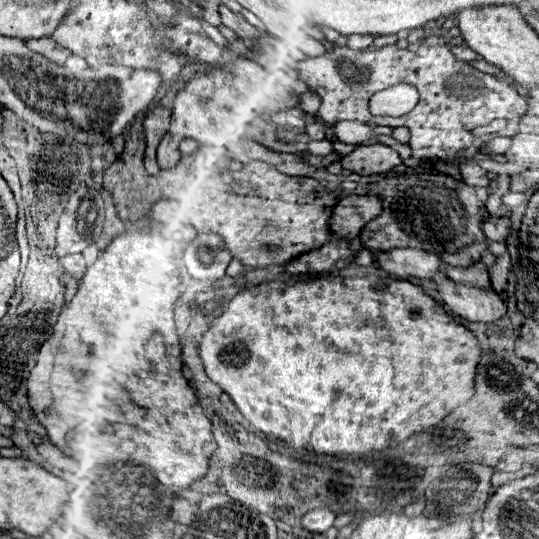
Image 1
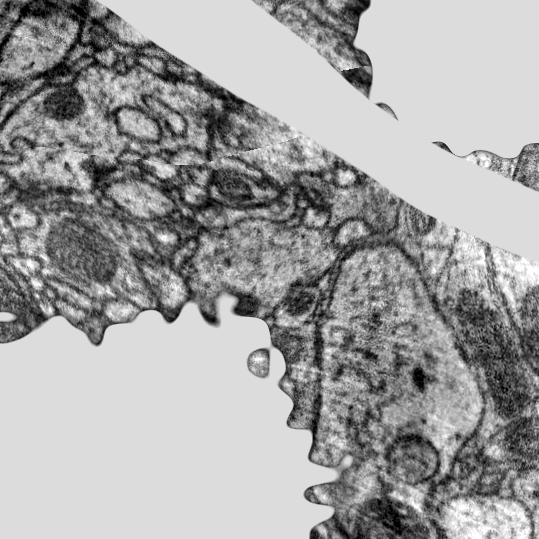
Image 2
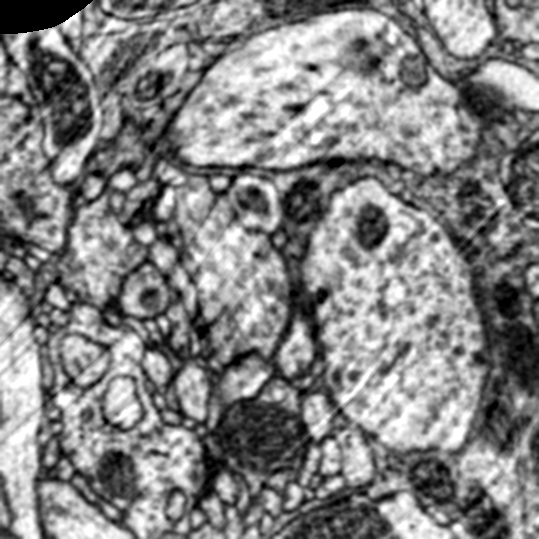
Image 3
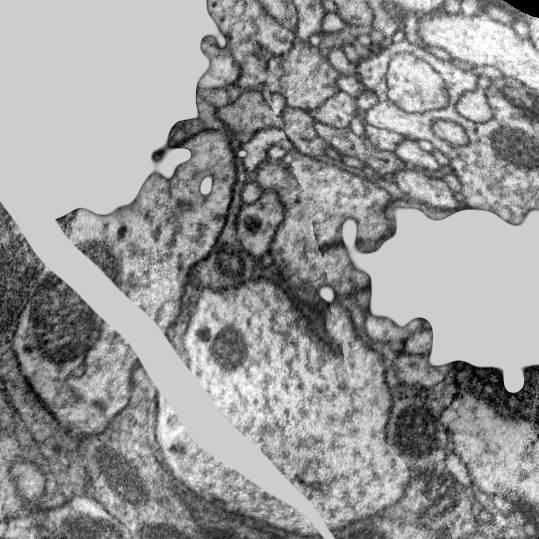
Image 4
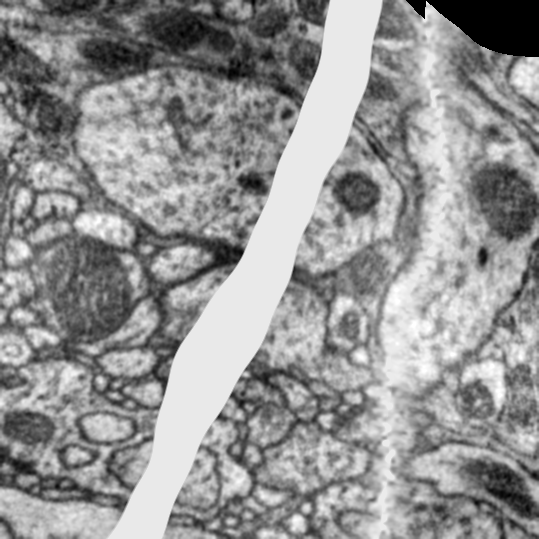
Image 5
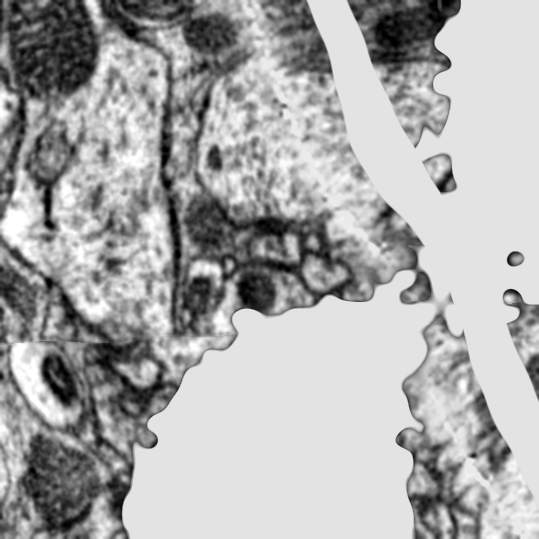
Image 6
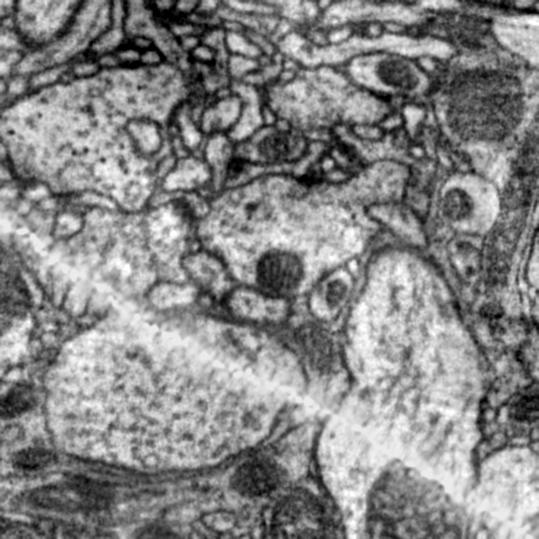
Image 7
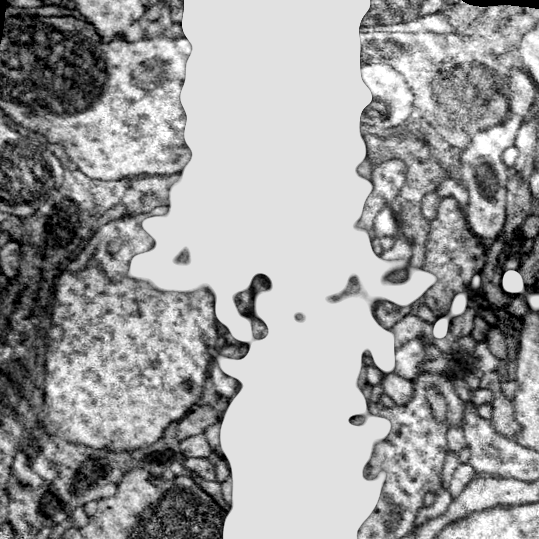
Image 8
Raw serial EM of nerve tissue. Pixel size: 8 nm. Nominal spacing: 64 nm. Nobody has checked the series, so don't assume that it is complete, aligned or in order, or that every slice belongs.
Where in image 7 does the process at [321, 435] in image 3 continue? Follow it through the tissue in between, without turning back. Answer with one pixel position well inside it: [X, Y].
[169, 297]

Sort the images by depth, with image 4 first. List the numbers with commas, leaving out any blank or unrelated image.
4, 5, 3, 1, 2, 6, 8, 7

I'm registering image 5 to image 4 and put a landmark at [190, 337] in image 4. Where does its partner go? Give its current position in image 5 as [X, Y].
[401, 194]

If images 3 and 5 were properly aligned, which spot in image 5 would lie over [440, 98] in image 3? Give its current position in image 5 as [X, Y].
[465, 103]

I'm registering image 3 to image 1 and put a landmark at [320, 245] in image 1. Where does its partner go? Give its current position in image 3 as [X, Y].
[282, 338]

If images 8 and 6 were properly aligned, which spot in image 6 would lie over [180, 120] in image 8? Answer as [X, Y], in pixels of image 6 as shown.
[102, 185]

